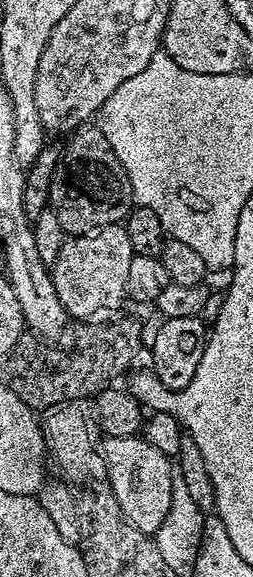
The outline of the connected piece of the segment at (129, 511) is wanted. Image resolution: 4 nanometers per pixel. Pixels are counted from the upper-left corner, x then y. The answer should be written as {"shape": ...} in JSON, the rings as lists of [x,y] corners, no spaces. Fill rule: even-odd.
{"shape":[[[142,436],[106,438],[104,444],[106,478],[111,492],[116,496],[116,504],[120,504],[122,517],[140,532],[154,536],[172,508],[176,470],[171,459]]]}

